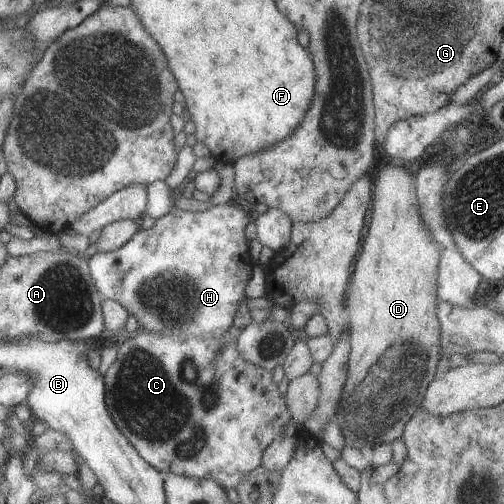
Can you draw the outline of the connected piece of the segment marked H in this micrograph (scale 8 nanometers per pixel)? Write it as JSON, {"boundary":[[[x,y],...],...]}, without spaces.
{"boundary":[[[225,204],[212,206],[204,212],[192,212],[174,208],[166,216],[159,218],[153,228],[149,230],[141,229],[140,232],[122,248],[112,252],[97,252],[90,259],[90,270],[96,288],[101,292],[104,299],[112,299],[119,302],[132,316],[135,316],[142,325],[142,330],[159,332],[161,335],[177,336],[179,338],[195,337],[221,337],[229,328],[233,326],[239,300],[249,298],[249,285],[253,274],[257,272],[257,255],[252,252],[250,242],[245,238],[245,228],[251,223],[251,218],[243,206],[237,204]]]}

